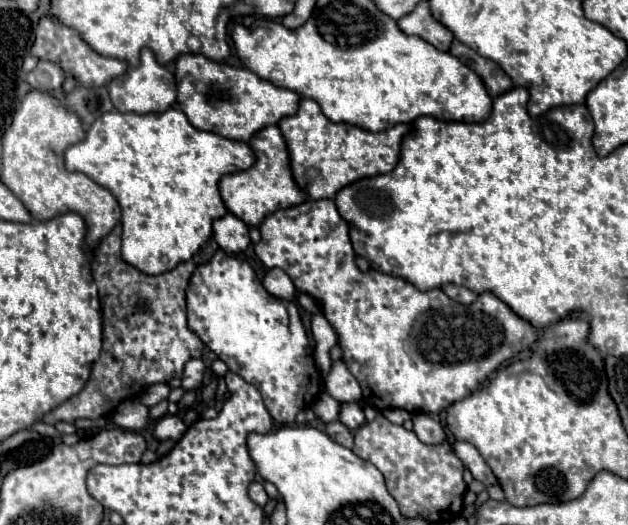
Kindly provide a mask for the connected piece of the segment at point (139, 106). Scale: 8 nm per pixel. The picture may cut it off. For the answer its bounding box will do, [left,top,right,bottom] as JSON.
[107,48,177,114]

